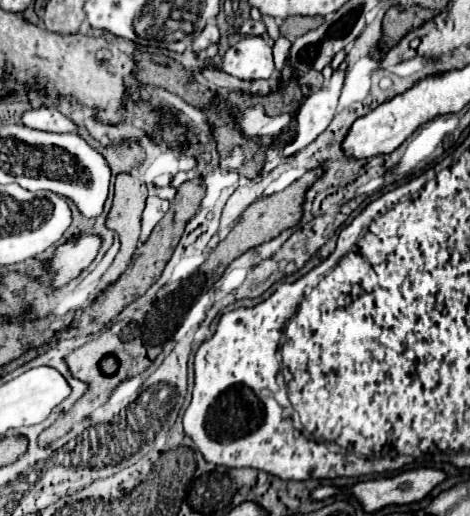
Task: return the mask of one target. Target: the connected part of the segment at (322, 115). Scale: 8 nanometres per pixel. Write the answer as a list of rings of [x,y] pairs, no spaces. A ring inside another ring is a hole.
[[[343,63],[341,69],[331,75],[331,79],[323,85],[321,91],[315,91],[311,97],[305,97],[295,119],[295,135],[291,141],[283,145],[283,157],[289,157],[301,151],[319,133],[327,129],[337,109],[337,101],[339,101],[339,93],[343,87],[343,77],[345,77],[345,67],[347,65]]]

